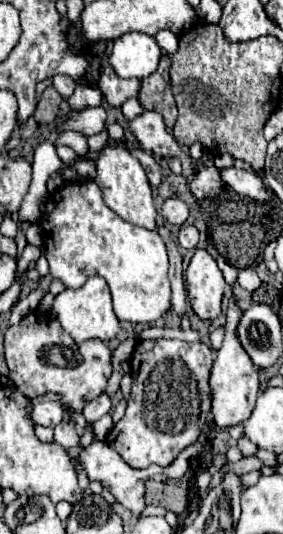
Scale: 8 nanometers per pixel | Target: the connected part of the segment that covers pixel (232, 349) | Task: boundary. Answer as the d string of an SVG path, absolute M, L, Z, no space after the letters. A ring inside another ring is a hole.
M234 294L228 296L228 302L230 302L230 306L228 306L226 324L224 324L224 330L226 330L224 344L216 352L216 360L210 370L212 414L214 414L214 424L218 428L230 428L234 424L242 424L244 420L248 420L248 416L252 414L256 396L258 396L258 388L260 388L258 368L252 364L248 352L244 350L244 346L240 344L240 338L238 338L238 322L242 318L242 308L238 306L238 298Z

